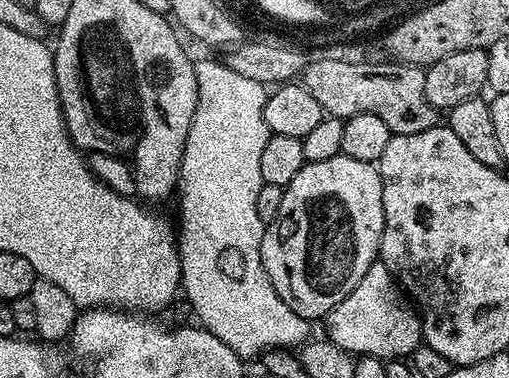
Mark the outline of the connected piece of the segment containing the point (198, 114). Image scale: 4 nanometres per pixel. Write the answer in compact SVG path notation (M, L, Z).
M206 58L203 62L200 60L194 62L194 71L196 72L196 84L198 85L198 99L196 100L196 112L192 116L192 124L188 128L188 140L184 148L182 157L182 170L178 174L178 185L176 187L176 199L178 198L178 222L176 218L176 241L178 243L178 265L180 267L180 286L184 291L184 298L190 301L190 306L194 309L194 314L199 323L212 336L224 340L232 352L236 352L244 360L250 358L257 359L268 350L281 350L283 348L298 348L311 337L311 323L300 317L272 288L272 280L268 280L268 272L264 272L264 264L260 256L262 247L262 231L264 223L260 220L260 212L256 212L256 196L260 196L260 188L263 181L260 176L260 156L264 153L264 144L270 139L270 129L264 124L264 104L268 97L267 87L256 80L248 80L248 76L239 76L237 72L232 72L232 68L226 66L225 61L218 60L213 62L212 59Z

